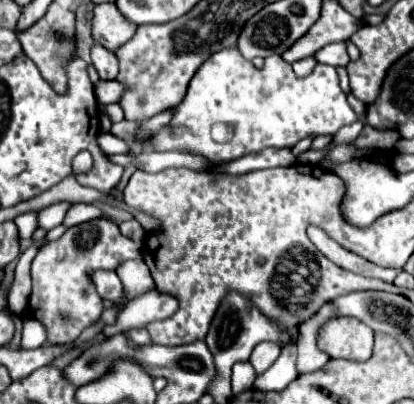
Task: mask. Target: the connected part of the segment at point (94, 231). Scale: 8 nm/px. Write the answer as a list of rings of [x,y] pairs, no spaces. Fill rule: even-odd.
[[[94,219],[70,227],[60,239],[40,247],[32,261],[32,295],[28,305],[34,311],[34,319],[46,327],[46,339],[52,345],[76,341],[86,327],[100,319],[104,303],[90,275],[98,269],[116,271],[120,263],[138,259],[140,249],[142,243],[134,243],[120,235],[118,225],[110,219]]]

